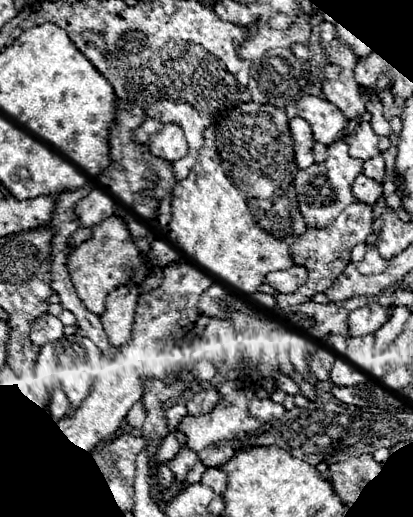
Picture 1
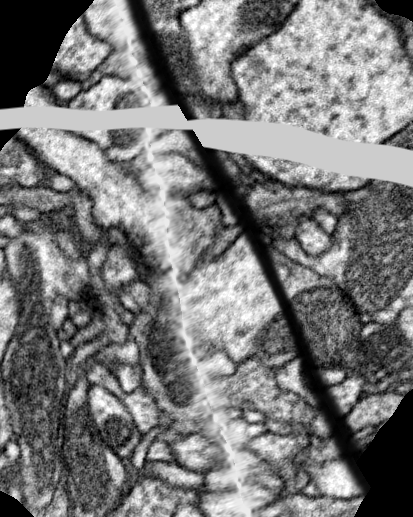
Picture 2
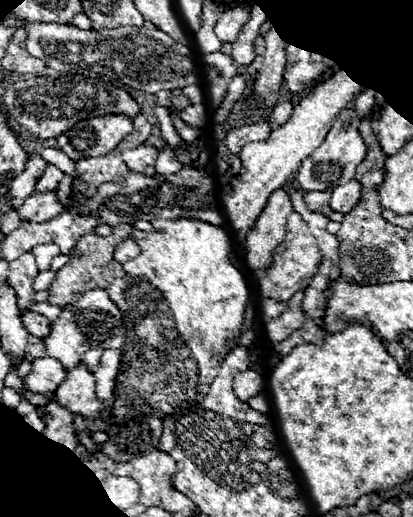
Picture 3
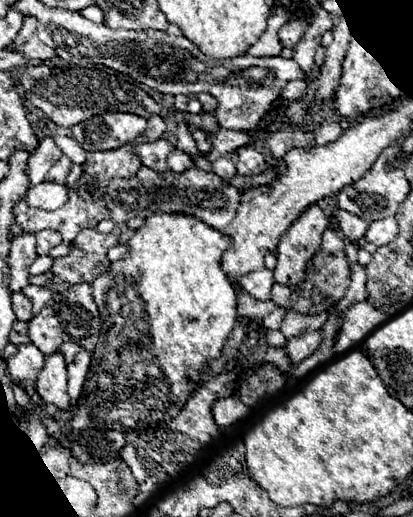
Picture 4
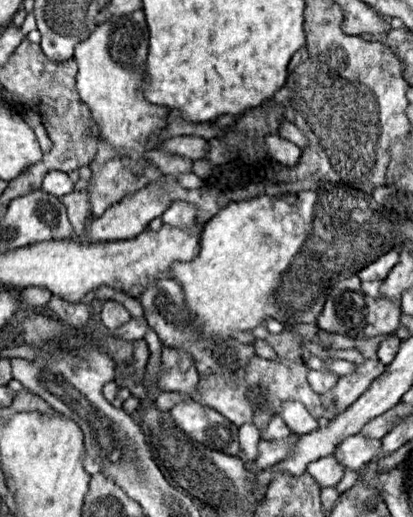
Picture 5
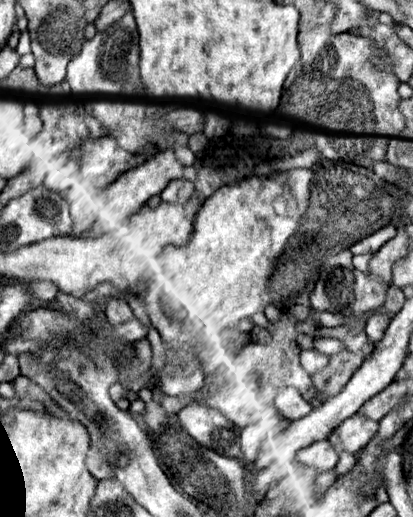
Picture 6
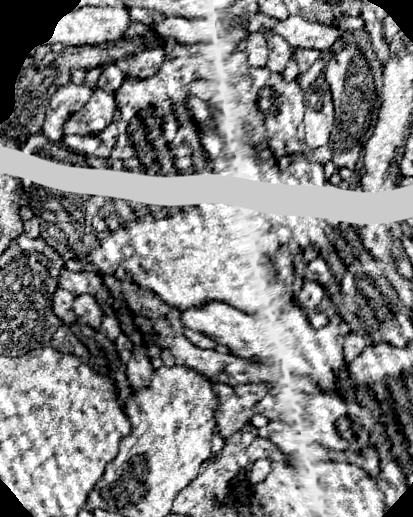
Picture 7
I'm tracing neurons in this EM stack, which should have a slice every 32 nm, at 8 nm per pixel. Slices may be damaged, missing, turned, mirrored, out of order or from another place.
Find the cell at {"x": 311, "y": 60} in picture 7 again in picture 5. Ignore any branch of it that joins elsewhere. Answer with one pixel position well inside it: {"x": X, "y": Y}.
{"x": 270, "y": 454}

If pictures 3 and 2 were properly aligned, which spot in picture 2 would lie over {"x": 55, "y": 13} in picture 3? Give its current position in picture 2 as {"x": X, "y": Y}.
{"x": 8, "y": 486}

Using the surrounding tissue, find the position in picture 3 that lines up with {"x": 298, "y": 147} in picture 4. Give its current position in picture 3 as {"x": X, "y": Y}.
{"x": 253, "y": 140}

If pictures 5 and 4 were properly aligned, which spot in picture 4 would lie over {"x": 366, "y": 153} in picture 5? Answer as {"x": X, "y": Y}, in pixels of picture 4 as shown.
{"x": 160, "y": 467}

